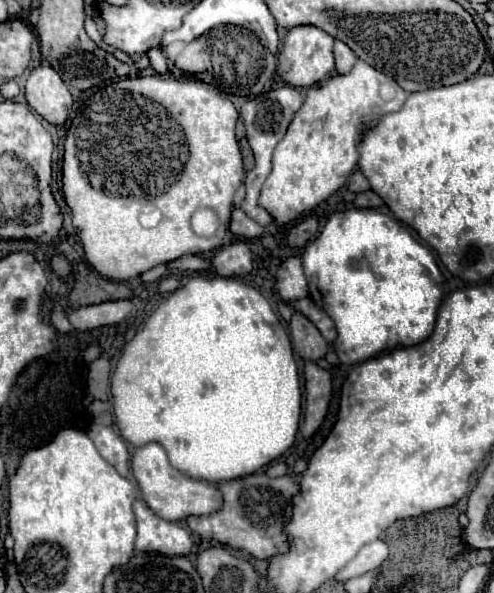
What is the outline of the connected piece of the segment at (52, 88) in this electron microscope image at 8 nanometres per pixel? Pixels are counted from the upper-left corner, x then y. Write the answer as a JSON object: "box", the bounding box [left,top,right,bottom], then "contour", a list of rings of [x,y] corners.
{"box":[26,65,74,125],"contour":[[[40,65],[28,75],[26,101],[52,125],[64,125],[74,103],[68,87],[50,65]]]}

